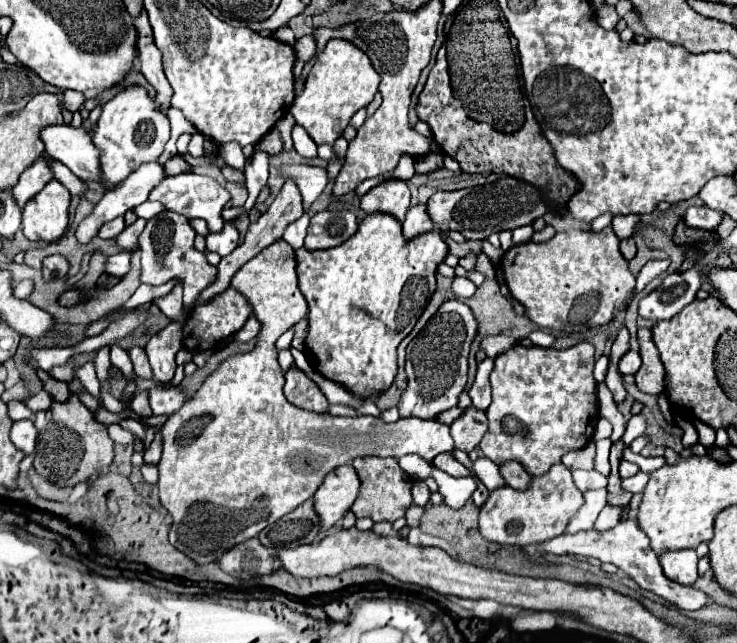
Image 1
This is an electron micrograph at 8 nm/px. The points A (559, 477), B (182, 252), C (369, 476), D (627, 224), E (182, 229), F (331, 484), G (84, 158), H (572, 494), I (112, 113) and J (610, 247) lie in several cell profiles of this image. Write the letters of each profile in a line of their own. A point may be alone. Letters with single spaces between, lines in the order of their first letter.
A H
B E
C
D
F
G
I
J

